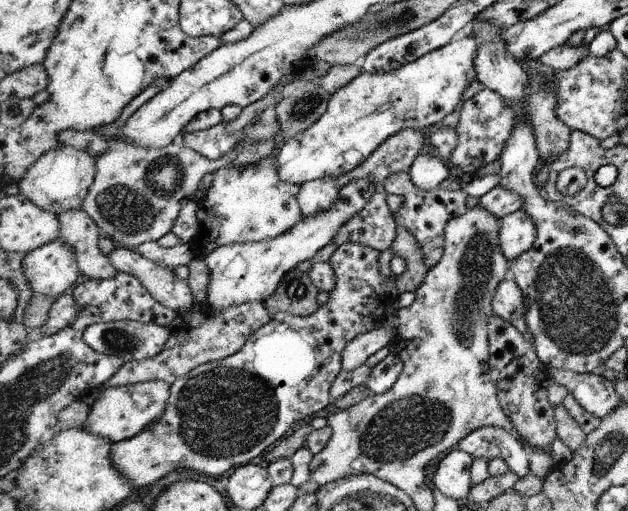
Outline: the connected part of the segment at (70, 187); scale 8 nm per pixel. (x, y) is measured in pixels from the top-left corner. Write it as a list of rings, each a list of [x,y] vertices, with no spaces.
[[[61,144],[43,156],[20,186],[20,194],[35,202],[40,208],[58,216],[77,211],[85,205],[98,172],[98,159],[91,153],[72,145]]]

